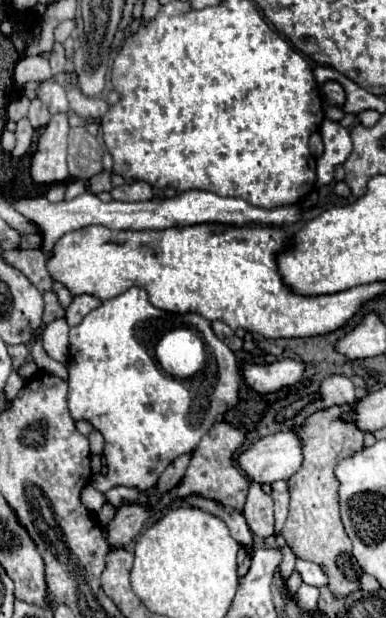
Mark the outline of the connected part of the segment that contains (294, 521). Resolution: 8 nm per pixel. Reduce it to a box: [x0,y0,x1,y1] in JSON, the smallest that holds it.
[283,404,363,598]

